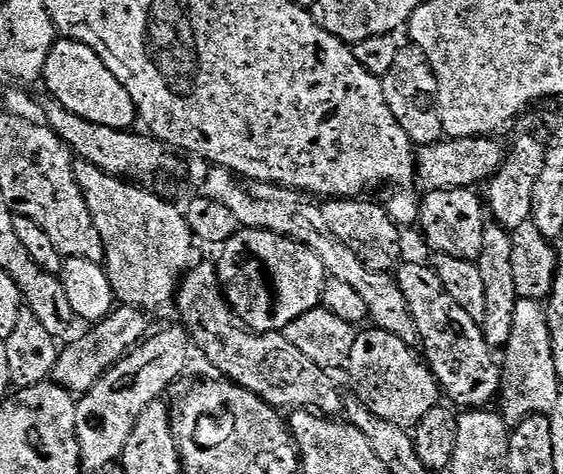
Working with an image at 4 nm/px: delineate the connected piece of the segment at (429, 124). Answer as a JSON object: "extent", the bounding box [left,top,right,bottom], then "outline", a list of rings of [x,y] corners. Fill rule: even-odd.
{"extent":[381,45,443,148],"outline":[[[406,45],[399,50],[396,61],[392,61],[392,69],[381,76],[384,89],[384,101],[388,101],[388,109],[392,109],[392,117],[408,133],[411,144],[415,148],[427,147],[433,143],[443,142],[442,122],[437,109],[438,86],[432,73],[432,65],[428,65],[428,57],[420,48]]]}

